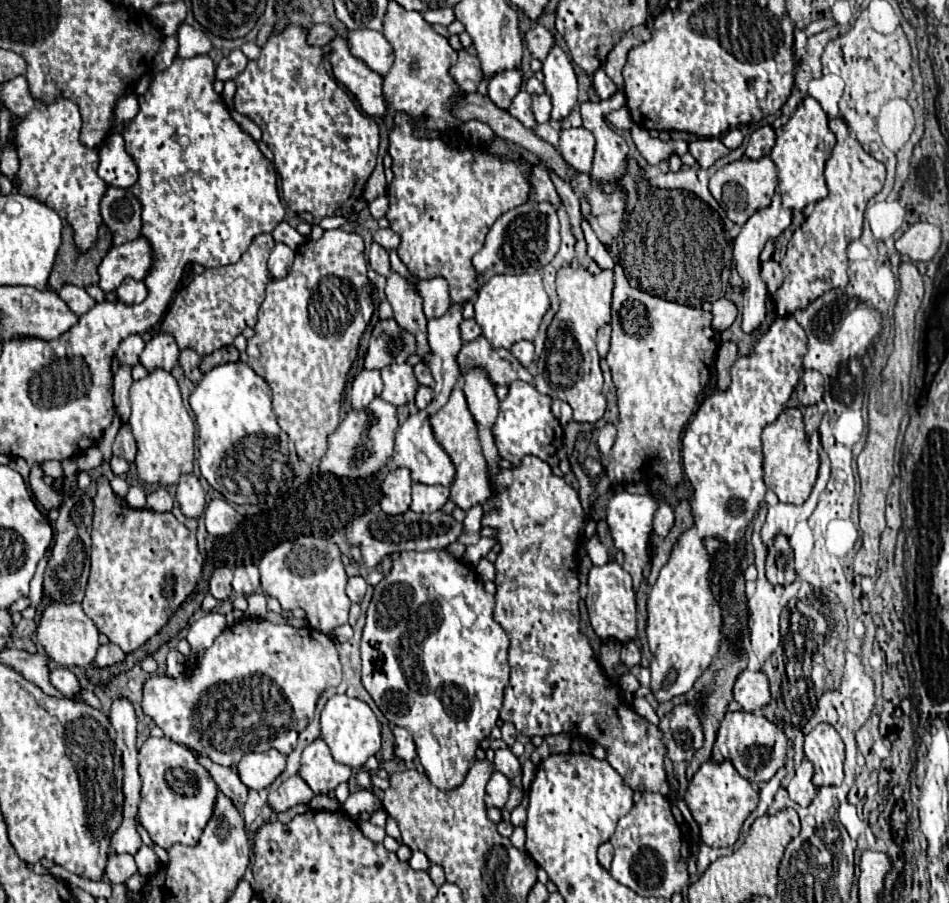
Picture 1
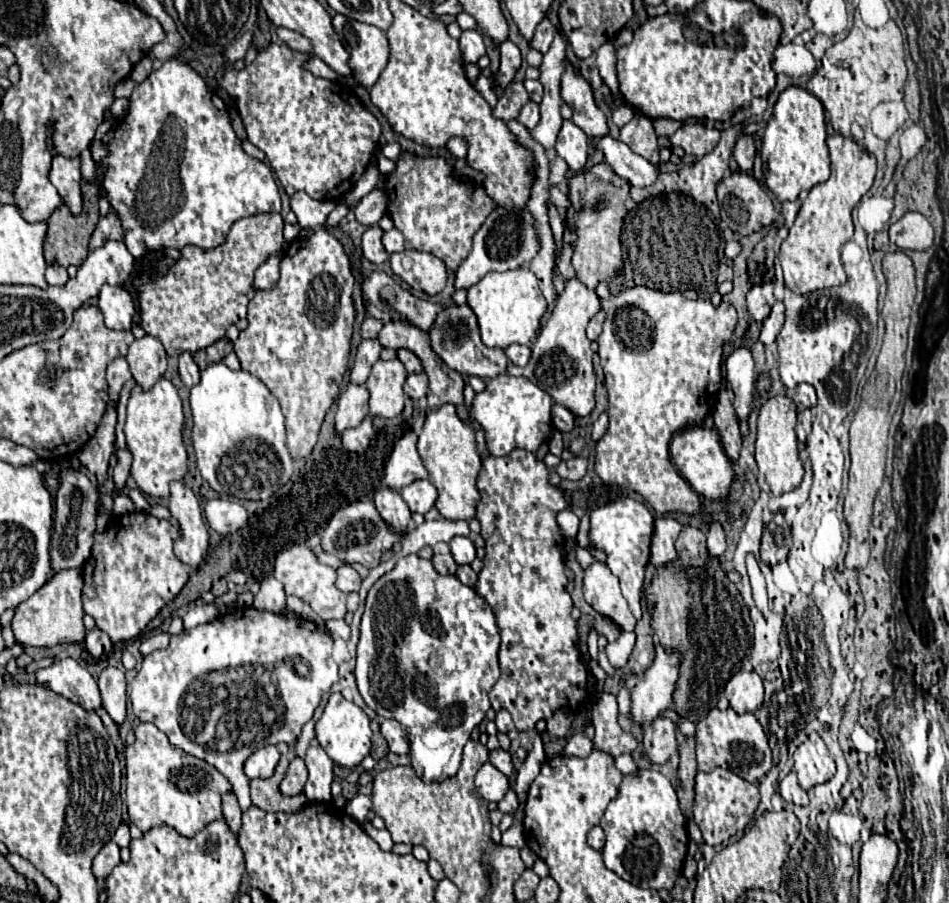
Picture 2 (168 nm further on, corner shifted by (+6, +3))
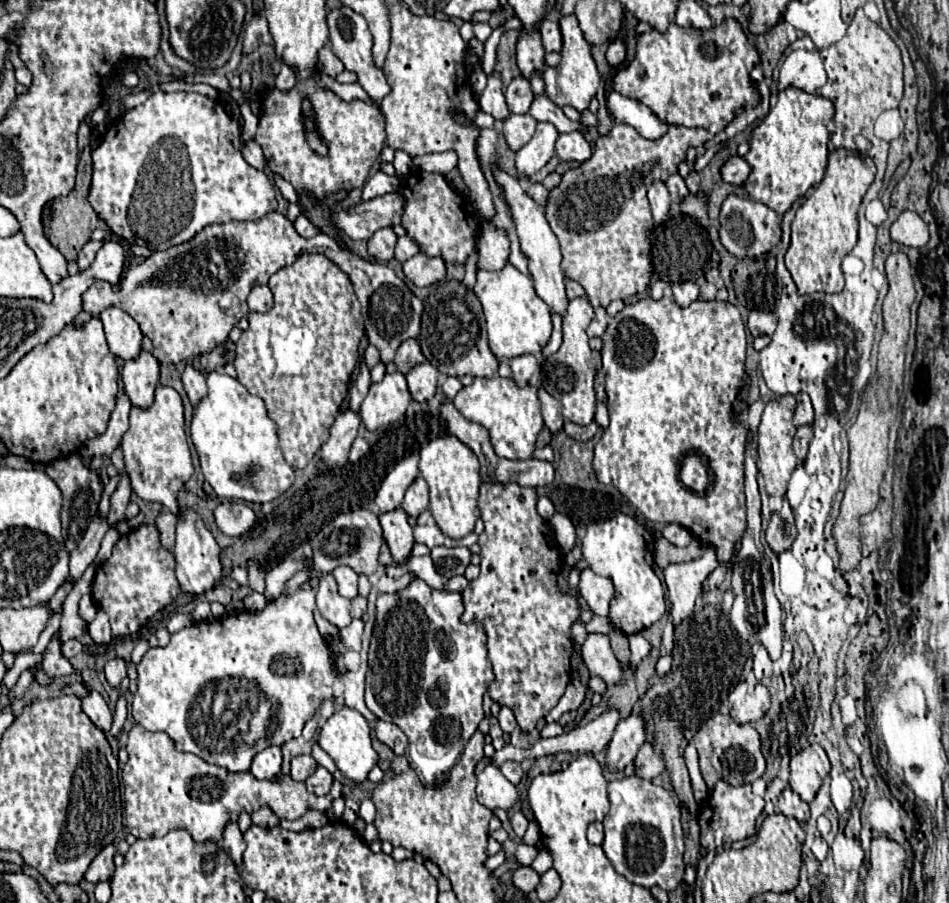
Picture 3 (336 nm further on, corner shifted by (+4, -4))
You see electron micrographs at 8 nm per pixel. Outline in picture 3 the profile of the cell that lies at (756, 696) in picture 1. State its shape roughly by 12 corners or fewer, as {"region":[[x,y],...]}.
{"region":[[763,684],[735,686],[727,700],[737,724],[757,722],[771,706]]}

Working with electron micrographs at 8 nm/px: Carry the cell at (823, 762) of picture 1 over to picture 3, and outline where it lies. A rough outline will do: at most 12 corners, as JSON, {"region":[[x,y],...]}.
{"region":[[819,744],[791,758],[789,786],[811,802],[829,774]]}

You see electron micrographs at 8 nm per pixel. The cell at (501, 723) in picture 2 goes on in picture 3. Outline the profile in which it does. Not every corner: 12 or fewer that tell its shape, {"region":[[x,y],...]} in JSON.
{"region":[[501,706],[497,720],[503,732],[511,734],[517,726],[511,708]]}

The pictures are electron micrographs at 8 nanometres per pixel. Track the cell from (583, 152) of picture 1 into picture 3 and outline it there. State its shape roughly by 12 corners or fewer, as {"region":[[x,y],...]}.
{"region":[[579,130],[559,134],[555,152],[563,162],[585,162],[591,144]]}

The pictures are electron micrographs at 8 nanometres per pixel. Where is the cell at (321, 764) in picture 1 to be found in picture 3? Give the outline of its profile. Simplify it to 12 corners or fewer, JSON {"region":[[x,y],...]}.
{"region":[[317,768],[305,784],[307,790],[325,796],[331,790],[333,776]]}

